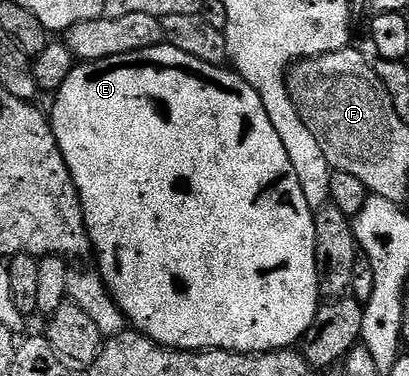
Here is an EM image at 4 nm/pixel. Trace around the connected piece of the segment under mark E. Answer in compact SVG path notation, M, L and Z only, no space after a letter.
M163 43L128 55L75 64L72 75L64 79L64 87L53 94L52 101L54 106L48 109L48 120L82 201L92 253L95 258L98 256L97 272L115 304L137 332L157 345L188 353L223 349L229 353L257 355L288 349L303 340L320 306L315 210L311 209L308 199L304 199L304 187L300 187L300 179L296 179L292 159L288 159L288 151L284 151L284 143L280 143L280 135L276 135L276 127L272 127L272 119L268 119L260 95L238 72L221 65L209 65Z

